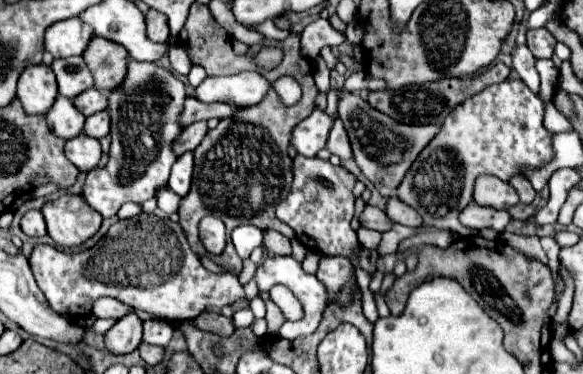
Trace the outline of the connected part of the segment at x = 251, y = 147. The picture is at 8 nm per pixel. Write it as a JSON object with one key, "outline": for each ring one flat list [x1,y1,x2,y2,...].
{"outline":[[290,34,286,40,282,42,276,42,276,46,280,46,284,50,284,60,278,68,262,74,268,82,276,82,280,76,292,76,300,82,302,86,302,98,296,106,282,106,278,102,278,96,274,92,274,88,268,90,268,94,264,96,264,100,258,104,258,106,252,106,252,108,242,108,238,110,232,118,226,118,226,120,220,120,220,124,210,130,206,134,206,138,202,140,202,144,194,150,194,178,192,178,192,188,188,192,188,196,182,198,180,202,180,210,178,210,178,224,182,226,188,242,190,242,190,248,194,250,196,256,210,256,202,242,198,240,198,222,208,216,208,214,214,214,220,210,220,220,226,224,226,232,230,236,230,232,236,228,236,226,242,226,242,224,272,224,272,230,284,234,286,238,296,238,294,230,290,230,290,226,286,226,284,222,280,222,274,214,278,202,282,202,286,196,288,196,288,190,290,190,290,184,292,184,292,160,288,156,288,144,290,144,290,134,294,130,294,126,308,118,314,110,314,100,318,96,318,88,314,84,314,60,302,56,300,52,300,34]]}

